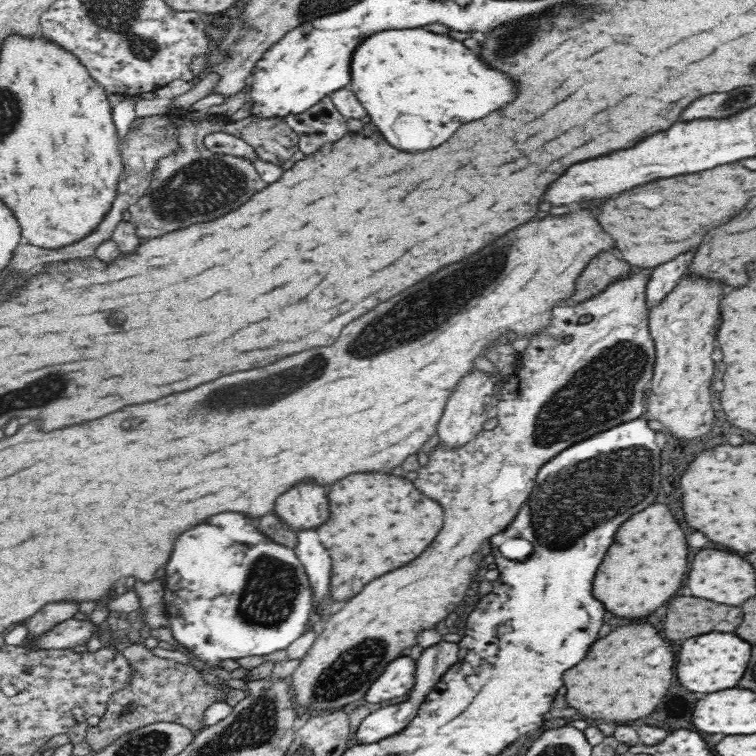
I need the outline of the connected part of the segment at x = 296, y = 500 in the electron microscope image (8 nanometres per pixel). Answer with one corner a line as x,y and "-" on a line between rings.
308,478
292,486
276,502
276,512
292,529
316,528
330,516
328,488

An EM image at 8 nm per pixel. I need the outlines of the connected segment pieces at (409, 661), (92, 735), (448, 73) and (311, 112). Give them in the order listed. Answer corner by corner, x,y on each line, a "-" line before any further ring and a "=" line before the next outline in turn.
408,653
389,662
384,672
372,683
364,698
378,704
389,698
400,698
414,686
417,660
=
144,644
131,645
123,652
134,665
134,678
124,690
110,698
107,711
99,718
98,725
88,727
84,742
92,752
101,752
124,734
154,722
176,722
192,732
202,731
206,727
206,710
216,702
226,701
231,691
226,685
218,687
202,679
201,672
192,664
155,656
=
422,28
380,32
356,48
352,62
352,70
349,69
351,82
347,88
358,97
384,140
404,152
436,148
444,144
462,124
480,120
496,110
506,108
520,94
520,86
510,74
488,66
462,42
442,34
426,32
=
331,95
321,98
310,108
283,118
298,134
302,152
312,154
328,142
338,142
346,136
346,120
334,106

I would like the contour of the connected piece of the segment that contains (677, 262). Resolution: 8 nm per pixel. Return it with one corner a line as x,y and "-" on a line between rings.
696,248
682,252
678,254
678,258
658,266
652,272
652,279
646,290
646,301
649,303
649,308
656,306
676,286
676,282
686,274
686,270
690,270
690,262
694,260
694,254
696,254

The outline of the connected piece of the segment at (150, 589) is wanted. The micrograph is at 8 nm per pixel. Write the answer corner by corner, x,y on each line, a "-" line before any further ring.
155,578
150,582
136,580
133,595
139,598
139,606
144,613
144,621
151,628
169,626
164,604
163,579

